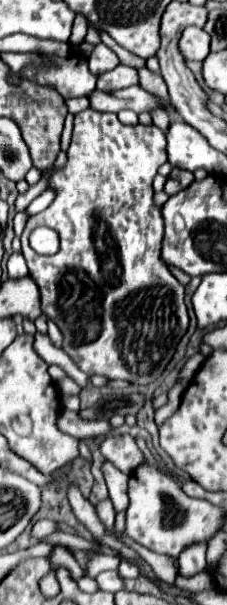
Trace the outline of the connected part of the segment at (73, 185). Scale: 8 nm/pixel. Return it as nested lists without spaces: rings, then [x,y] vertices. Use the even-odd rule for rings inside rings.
[[[86,108],[74,116],[74,134],[66,166],[50,178],[50,186],[56,190],[54,202],[44,212],[30,216],[22,232],[22,254],[28,262],[30,276],[40,288],[42,312],[54,320],[64,334],[62,350],[88,376],[100,374],[110,380],[126,380],[136,386],[150,384],[160,378],[166,364],[172,360],[180,338],[188,330],[190,318],[184,304],[184,286],[170,274],[168,266],[158,260],[164,226],[160,208],[152,202],[152,182],[164,162],[166,136],[158,126],[140,123],[126,126],[116,118],[116,114],[100,114]],[[36,226],[48,226],[58,232],[60,250],[56,254],[40,256],[30,248],[28,236]],[[94,238],[100,238],[100,256]],[[72,270],[76,270],[76,292],[64,290],[62,286],[64,276]]]

